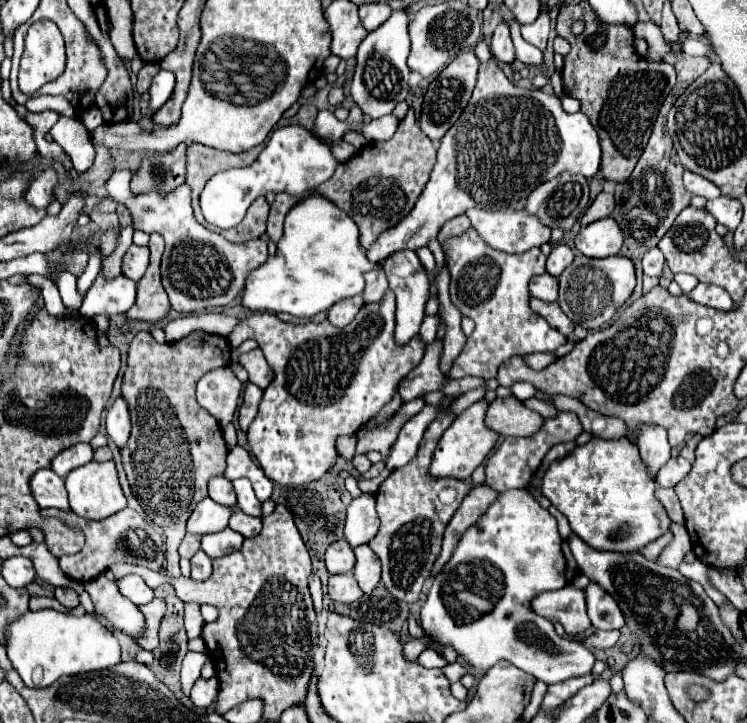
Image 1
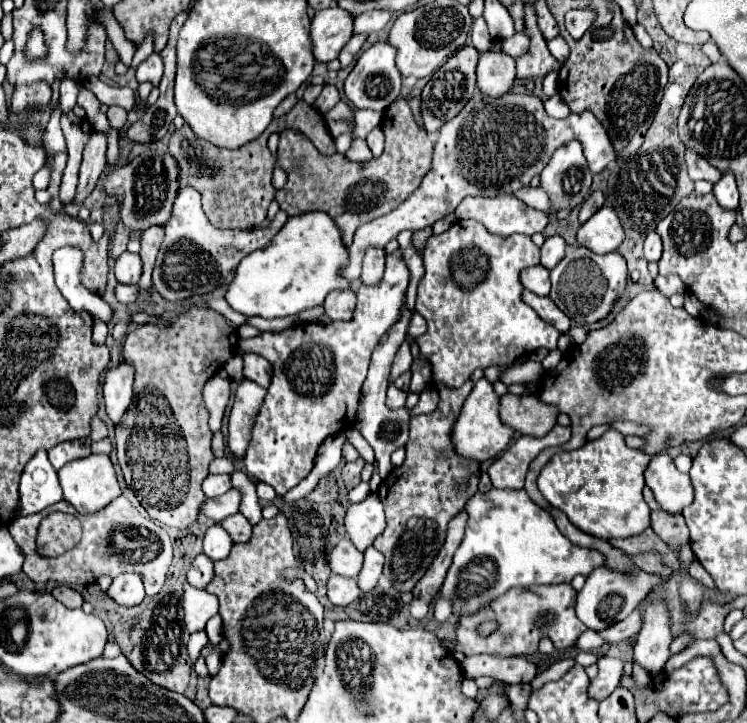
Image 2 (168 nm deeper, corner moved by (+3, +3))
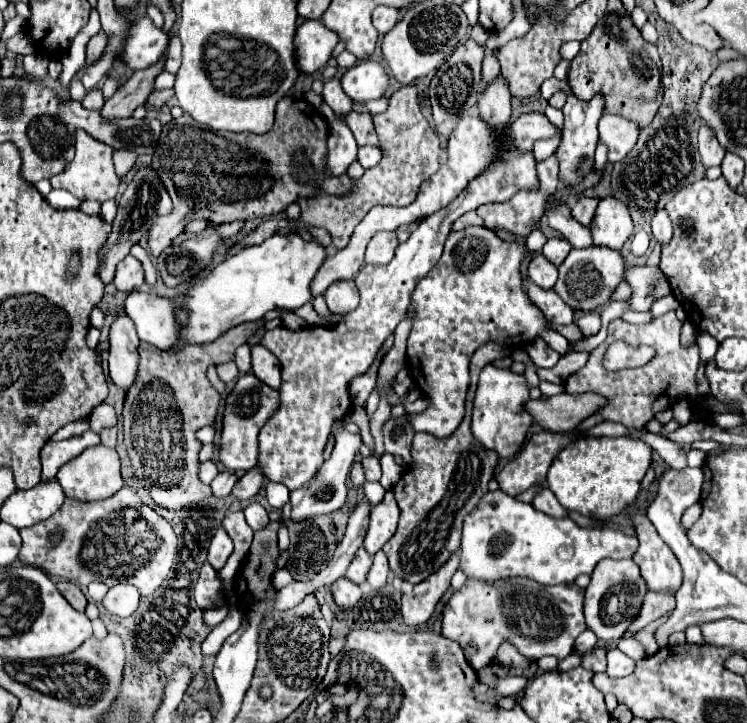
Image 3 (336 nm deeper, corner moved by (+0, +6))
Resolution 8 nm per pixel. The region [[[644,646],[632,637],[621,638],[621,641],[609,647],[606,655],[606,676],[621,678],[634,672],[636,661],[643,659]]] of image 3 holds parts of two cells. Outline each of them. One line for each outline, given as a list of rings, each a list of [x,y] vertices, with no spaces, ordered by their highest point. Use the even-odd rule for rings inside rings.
[[[632,637],[621,638],[621,641],[618,641],[616,644],[621,652],[625,653],[626,656],[632,658],[634,661],[639,661],[644,657],[644,646],[640,644],[640,642],[632,639]]]
[[[615,645],[609,647],[606,655],[606,676],[621,678],[634,672],[636,661],[626,656]]]

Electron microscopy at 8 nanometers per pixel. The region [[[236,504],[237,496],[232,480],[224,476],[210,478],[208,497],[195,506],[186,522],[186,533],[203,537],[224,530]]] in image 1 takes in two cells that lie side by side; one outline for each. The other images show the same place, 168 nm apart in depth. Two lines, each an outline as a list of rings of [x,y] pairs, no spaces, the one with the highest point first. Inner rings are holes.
[[[224,476],[210,478],[208,483],[208,497],[220,504],[220,506],[228,506],[235,509],[237,504],[237,496],[232,480]]]
[[[211,497],[199,502],[186,522],[186,533],[203,535],[224,530],[229,523],[233,509],[220,506]]]

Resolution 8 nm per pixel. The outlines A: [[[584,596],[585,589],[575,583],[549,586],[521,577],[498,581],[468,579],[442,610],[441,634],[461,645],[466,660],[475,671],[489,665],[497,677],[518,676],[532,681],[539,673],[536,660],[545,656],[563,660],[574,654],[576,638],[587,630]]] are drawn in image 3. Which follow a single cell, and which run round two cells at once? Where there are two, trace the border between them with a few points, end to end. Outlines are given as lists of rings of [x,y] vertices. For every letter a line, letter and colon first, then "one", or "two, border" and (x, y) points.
A: two, border (535, 661), (528, 659), (510, 641), (505, 640), (498, 647), (489, 664)

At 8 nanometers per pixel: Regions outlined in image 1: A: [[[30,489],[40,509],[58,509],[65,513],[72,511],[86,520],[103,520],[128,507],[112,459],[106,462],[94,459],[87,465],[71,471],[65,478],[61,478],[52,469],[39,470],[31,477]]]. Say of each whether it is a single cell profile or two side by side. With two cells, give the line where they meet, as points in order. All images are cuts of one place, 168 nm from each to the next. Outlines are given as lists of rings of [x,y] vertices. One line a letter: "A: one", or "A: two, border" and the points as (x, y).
A: two, border (64, 478), (63, 482), (70, 510)

